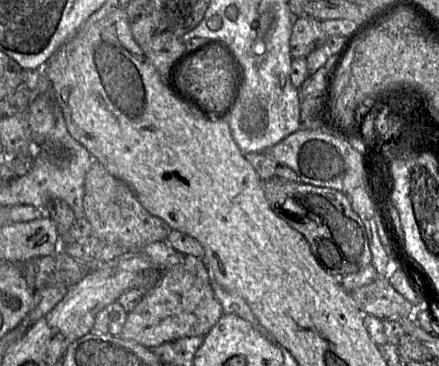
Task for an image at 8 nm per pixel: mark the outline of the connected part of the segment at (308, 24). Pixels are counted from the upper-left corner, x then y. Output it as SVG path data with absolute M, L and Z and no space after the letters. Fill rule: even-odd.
M310 16L297 18L289 40L292 58L306 58L325 39L326 33L321 28L321 21Z

